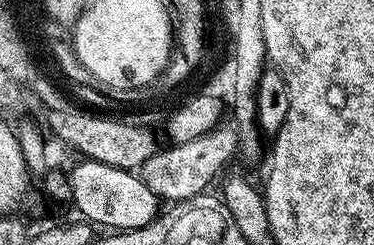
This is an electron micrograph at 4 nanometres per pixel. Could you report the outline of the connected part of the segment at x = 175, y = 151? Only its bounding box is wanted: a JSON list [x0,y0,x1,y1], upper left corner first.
[142,127,242,203]

